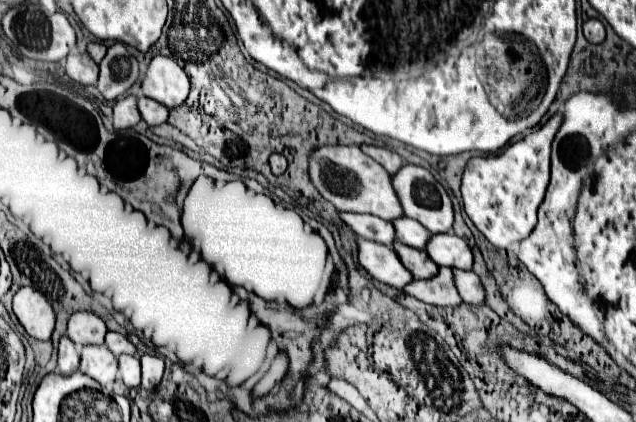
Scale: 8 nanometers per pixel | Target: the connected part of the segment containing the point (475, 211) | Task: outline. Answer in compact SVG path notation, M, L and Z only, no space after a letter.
M561 113L551 117L539 131L511 143L505 151L489 157L471 157L467 161L461 183L463 207L473 225L493 247L507 249L509 245L523 241L535 229L537 209L545 199L549 183L551 141L559 125Z

